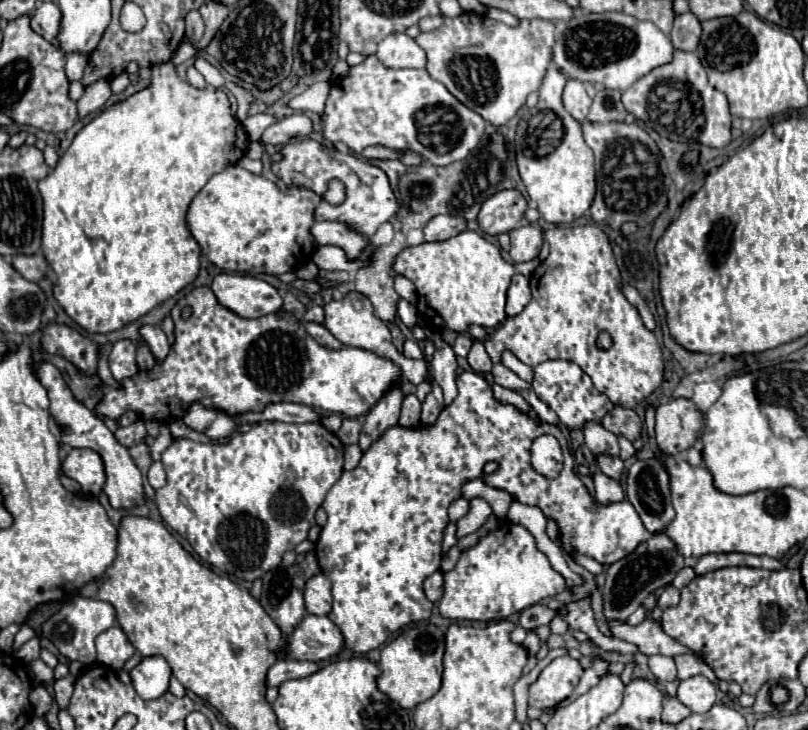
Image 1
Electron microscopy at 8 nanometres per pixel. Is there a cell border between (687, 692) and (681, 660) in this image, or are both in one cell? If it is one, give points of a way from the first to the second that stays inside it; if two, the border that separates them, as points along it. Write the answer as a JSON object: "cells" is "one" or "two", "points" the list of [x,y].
{"cells":"two","points":[[680,681],[689,679],[694,675],[702,674],[705,675],[712,683],[714,683],[714,685],[717,686]]}

